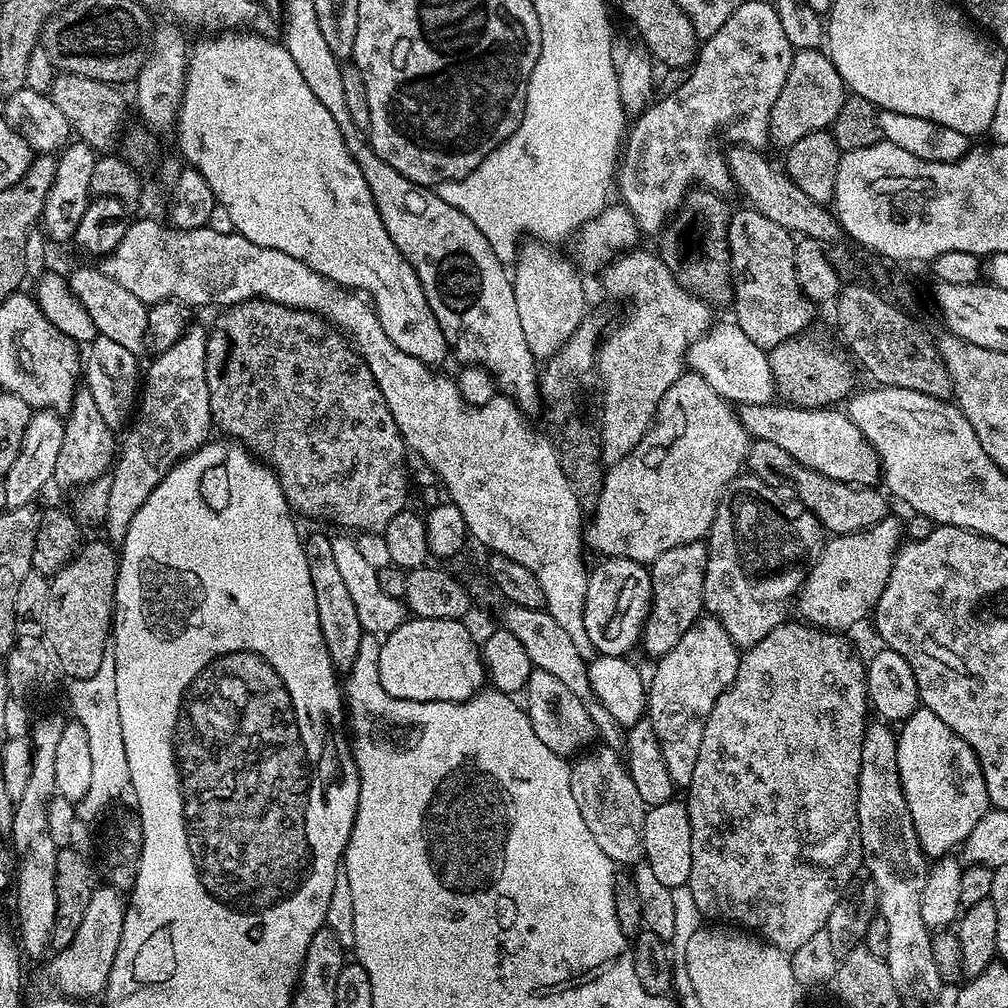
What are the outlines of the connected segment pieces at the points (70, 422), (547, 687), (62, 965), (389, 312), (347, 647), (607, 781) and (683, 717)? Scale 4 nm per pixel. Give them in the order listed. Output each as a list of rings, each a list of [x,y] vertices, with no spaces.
[[[80,386],[72,398],[72,409],[66,413],[64,420],[62,450],[59,451],[55,479],[61,480],[66,487],[75,489],[101,479],[113,467],[118,455],[118,436],[106,421],[94,402],[94,397],[88,393],[87,387]]]
[[[541,668],[533,669],[524,689],[525,696],[524,708],[534,734],[559,756],[571,757],[570,754],[578,749],[581,751],[592,742],[590,741],[592,738],[595,739],[596,727],[586,706],[582,704],[581,699],[574,694],[570,686],[566,686],[560,678],[555,678],[554,674]]]
[[[111,886],[93,887],[90,906],[78,934],[72,941],[55,953],[56,957],[48,964],[48,980],[57,993],[73,998],[96,998],[104,991],[110,978],[110,966],[114,966],[114,954],[118,954],[118,942],[122,938],[122,922],[126,907],[121,889]]]
[[[229,30],[200,39],[204,40],[198,41],[196,45],[193,43],[190,48],[188,69],[184,78],[184,93],[174,129],[174,137],[176,136],[176,144],[180,147],[179,155],[183,163],[187,167],[197,168],[202,178],[210,182],[210,190],[214,190],[216,203],[226,206],[230,219],[233,220],[236,231],[240,235],[250,238],[250,242],[258,246],[266,246],[270,250],[282,250],[282,254],[290,254],[290,258],[298,258],[318,274],[333,280],[335,284],[359,290],[365,297],[370,298],[378,322],[382,322],[382,330],[386,330],[386,338],[390,338],[390,342],[394,342],[398,350],[406,350],[406,354],[418,358],[423,364],[440,366],[440,363],[450,356],[450,341],[442,334],[438,326],[438,318],[434,318],[434,310],[430,310],[430,302],[426,302],[426,294],[422,290],[418,274],[412,269],[410,262],[402,258],[398,246],[390,242],[390,234],[386,234],[386,226],[382,226],[382,218],[370,194],[370,186],[366,178],[362,178],[362,170],[358,170],[358,162],[354,162],[350,150],[346,150],[346,142],[342,142],[342,130],[338,130],[337,123],[330,116],[330,111],[318,102],[314,90],[306,86],[306,81],[302,79],[302,73],[294,63],[294,58],[290,58],[283,43],[259,34],[245,34],[240,30]]]
[[[312,532],[303,537],[306,566],[310,566],[310,582],[314,582],[314,602],[318,606],[318,626],[322,626],[322,638],[337,673],[346,674],[358,658],[358,642],[366,634],[358,622],[358,613],[350,599],[344,580],[334,559],[332,536],[324,532]]]
[[[605,744],[593,748],[588,750],[590,752],[585,751],[580,756],[583,757],[571,765],[571,794],[594,842],[605,851],[606,856],[620,866],[635,865],[643,855],[642,830],[647,807],[627,773],[621,753]]]
[[[715,618],[697,620],[678,646],[655,661],[656,669],[650,672],[650,683],[647,685],[648,706],[646,718],[654,726],[654,734],[658,734],[658,742],[662,748],[662,758],[666,760],[666,770],[670,770],[670,778],[677,789],[687,790],[690,778],[694,778],[694,765],[698,762],[698,746],[702,746],[702,730],[706,726],[706,718],[710,710],[714,710],[714,702],[734,682],[734,674],[738,674],[741,653],[736,643],[726,634],[726,630]]]

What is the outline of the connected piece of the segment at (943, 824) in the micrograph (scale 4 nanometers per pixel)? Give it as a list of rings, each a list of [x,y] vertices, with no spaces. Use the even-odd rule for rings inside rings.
[[[923,706],[916,708],[899,728],[896,769],[918,842],[929,858],[949,855],[955,844],[956,847],[963,845],[978,818],[990,807],[980,763],[972,747],[958,738],[934,710]]]

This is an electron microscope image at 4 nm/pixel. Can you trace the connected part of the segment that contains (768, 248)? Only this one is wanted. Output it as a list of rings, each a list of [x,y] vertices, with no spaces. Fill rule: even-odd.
[[[744,206],[741,212],[733,211],[728,217],[728,253],[732,259],[732,295],[734,297],[734,309],[736,308],[734,322],[740,327],[742,334],[746,334],[746,338],[750,338],[750,342],[754,342],[759,348],[765,350],[786,342],[791,336],[801,335],[807,329],[804,327],[812,320],[814,304],[800,291],[800,283],[796,280],[796,240],[793,233],[787,232],[782,226],[778,226],[778,222],[770,222],[770,218],[766,218],[766,214],[758,214],[755,208]]]

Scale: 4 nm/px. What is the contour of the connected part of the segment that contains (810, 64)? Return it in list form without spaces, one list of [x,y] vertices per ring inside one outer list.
[[[799,49],[793,53],[787,81],[774,102],[768,134],[771,143],[786,150],[806,134],[823,132],[836,120],[846,99],[846,85],[827,53],[821,49]]]

